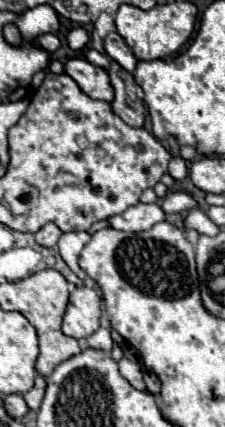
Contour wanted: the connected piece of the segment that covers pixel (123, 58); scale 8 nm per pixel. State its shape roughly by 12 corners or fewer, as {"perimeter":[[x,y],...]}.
{"perimeter":[[117,32],[105,38],[105,52],[133,72],[137,58]]}

